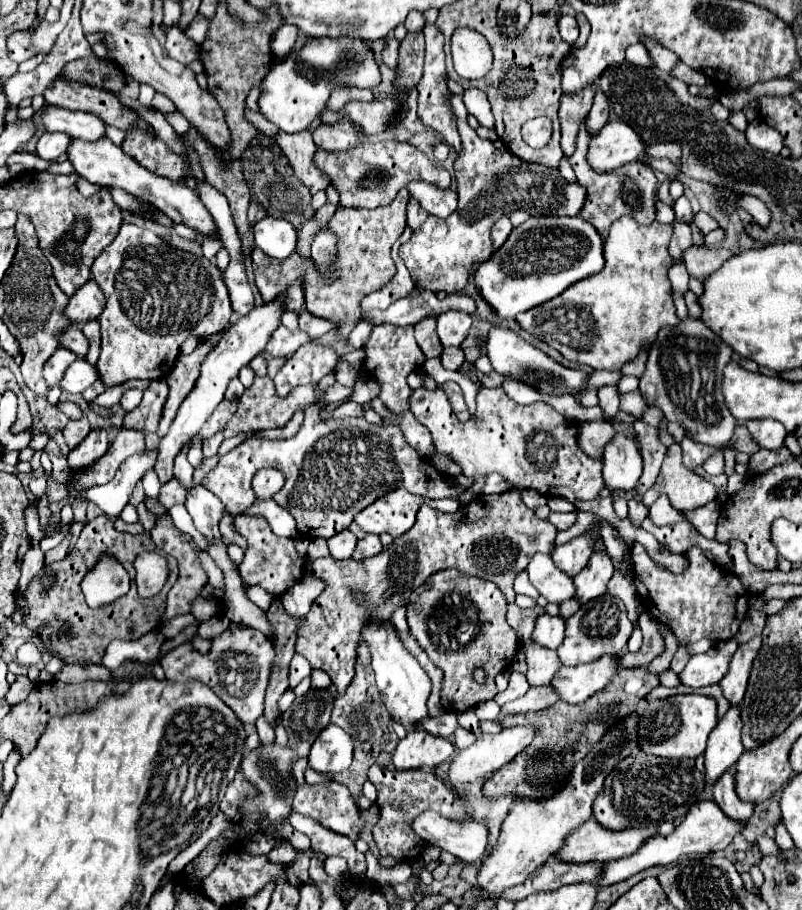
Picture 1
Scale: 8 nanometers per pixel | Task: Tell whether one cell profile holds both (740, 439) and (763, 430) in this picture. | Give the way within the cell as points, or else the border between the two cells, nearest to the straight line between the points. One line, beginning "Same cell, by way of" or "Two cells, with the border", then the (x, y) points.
Two cells, with the border (744, 424), (762, 448)

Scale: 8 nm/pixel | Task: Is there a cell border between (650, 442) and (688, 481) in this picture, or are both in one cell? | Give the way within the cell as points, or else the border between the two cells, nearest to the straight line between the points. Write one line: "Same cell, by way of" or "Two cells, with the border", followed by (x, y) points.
Two cells, with the border (641, 500), (643, 495), (657, 481), (668, 448)

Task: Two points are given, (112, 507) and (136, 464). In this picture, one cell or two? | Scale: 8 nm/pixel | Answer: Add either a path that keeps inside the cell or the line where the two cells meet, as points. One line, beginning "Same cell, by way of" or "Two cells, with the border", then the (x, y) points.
Same cell, by way of (124, 486)

